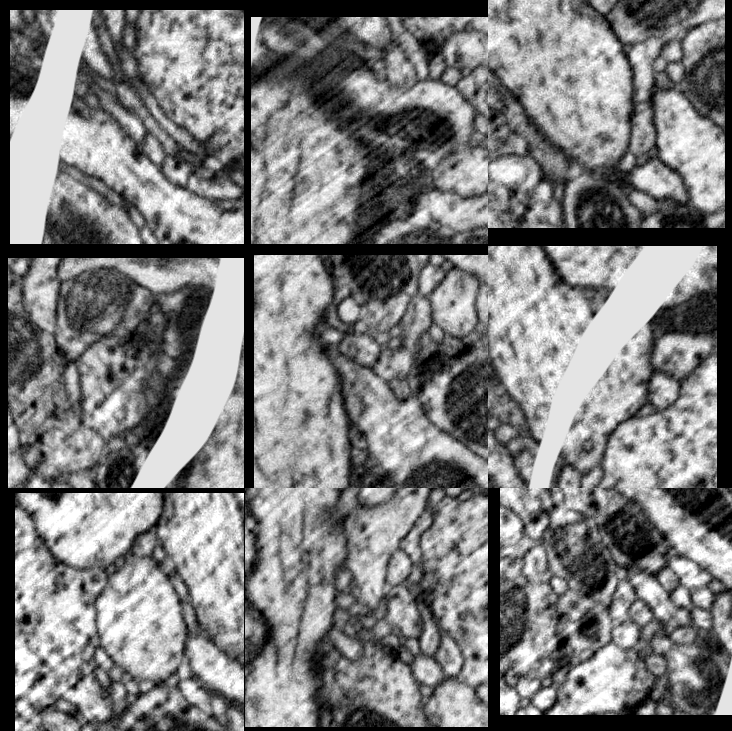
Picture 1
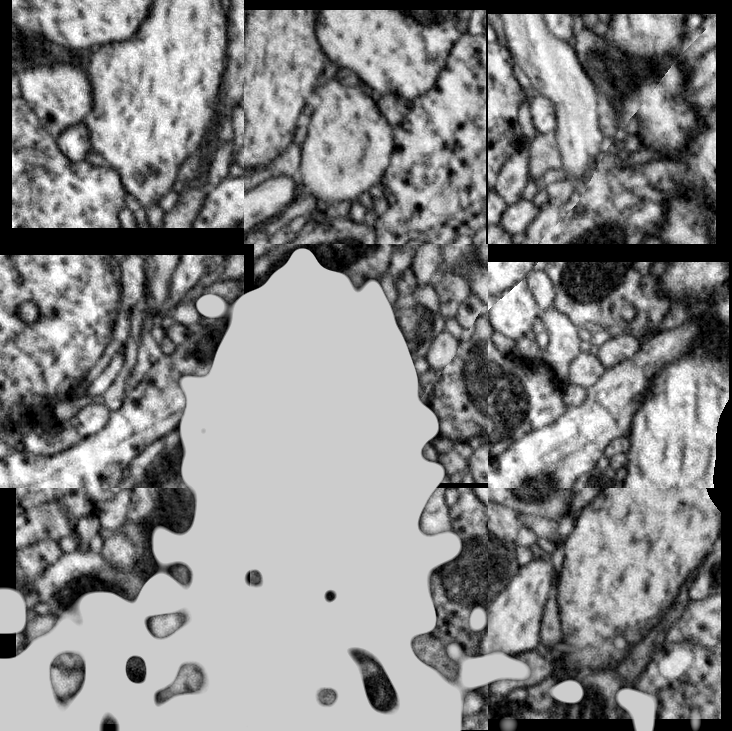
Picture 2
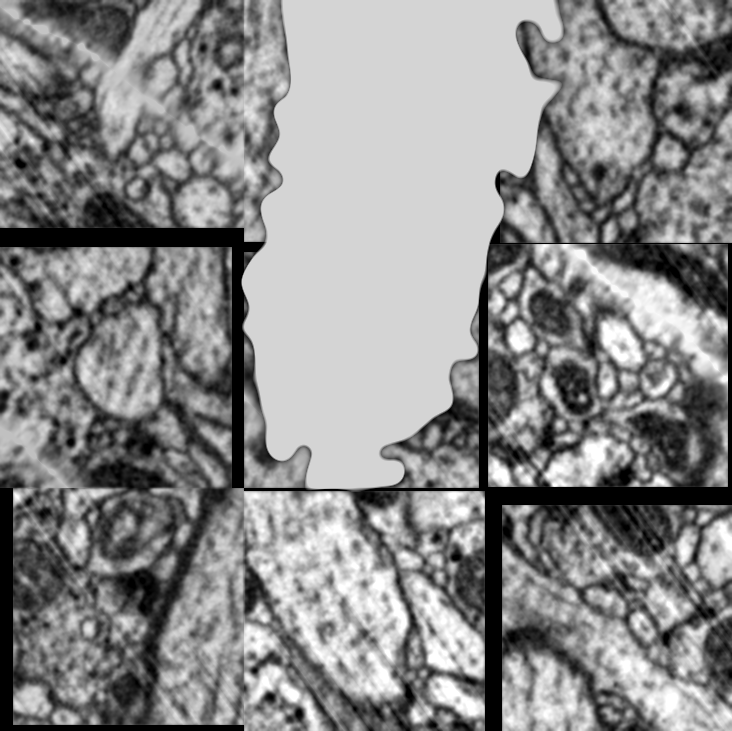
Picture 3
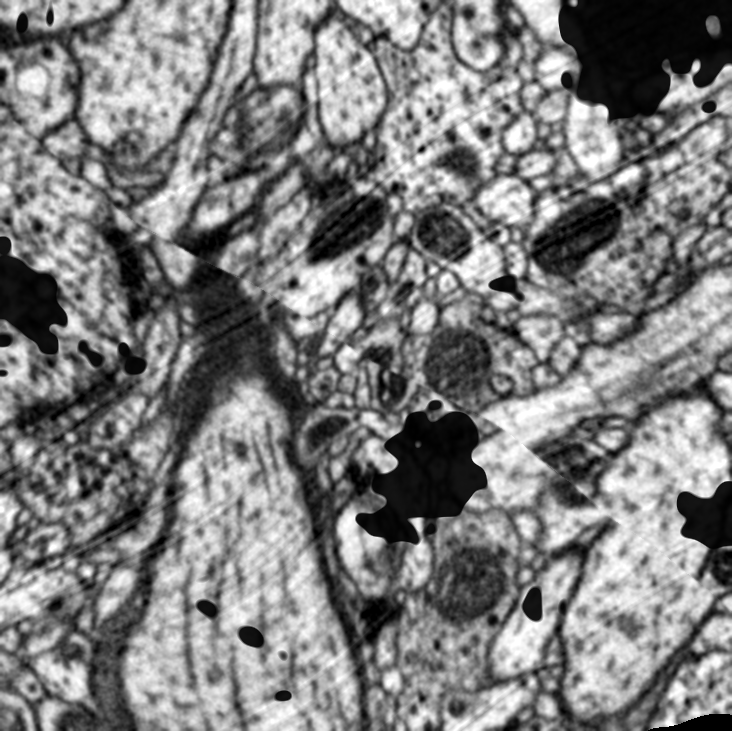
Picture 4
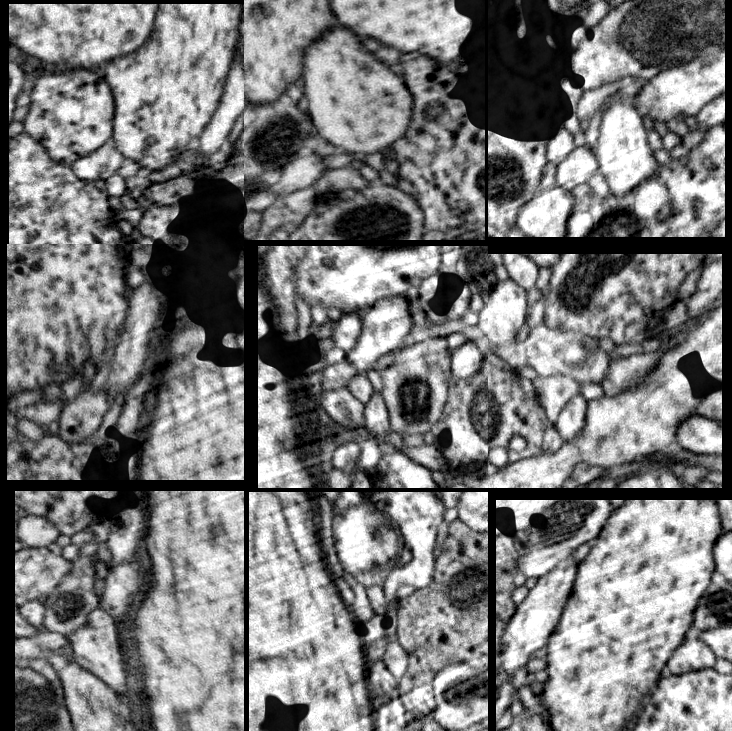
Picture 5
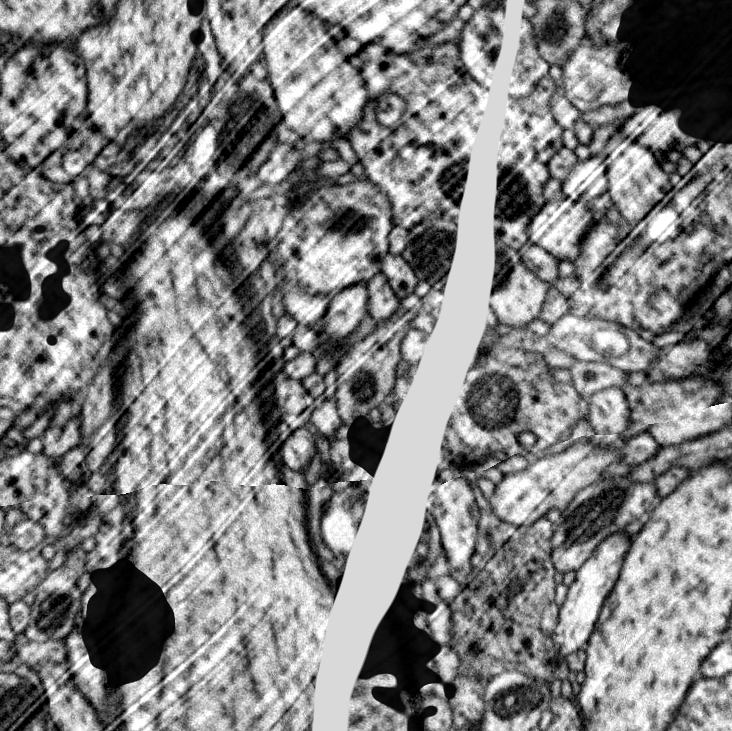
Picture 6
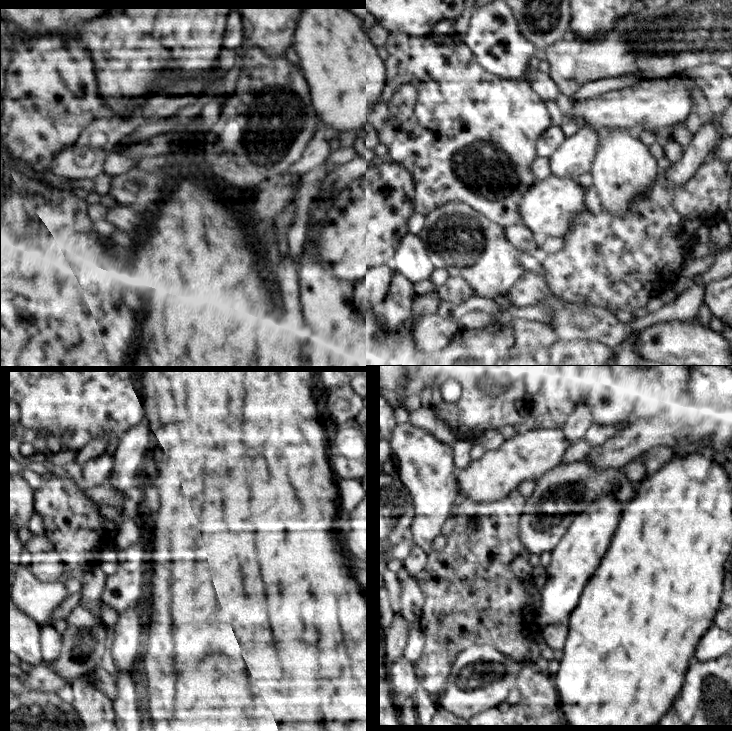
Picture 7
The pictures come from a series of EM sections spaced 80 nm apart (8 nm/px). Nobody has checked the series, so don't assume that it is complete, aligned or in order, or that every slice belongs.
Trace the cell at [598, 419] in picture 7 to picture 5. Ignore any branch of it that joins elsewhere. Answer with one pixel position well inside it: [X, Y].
[571, 420]

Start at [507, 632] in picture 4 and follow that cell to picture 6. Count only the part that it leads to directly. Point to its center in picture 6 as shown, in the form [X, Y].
[578, 615]

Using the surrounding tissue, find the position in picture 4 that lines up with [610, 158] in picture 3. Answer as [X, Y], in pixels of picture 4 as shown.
[121, 142]

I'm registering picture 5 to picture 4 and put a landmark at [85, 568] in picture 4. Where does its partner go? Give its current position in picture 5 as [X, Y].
[85, 552]

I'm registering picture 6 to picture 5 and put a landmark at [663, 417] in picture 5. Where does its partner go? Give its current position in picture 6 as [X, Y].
[705, 398]

